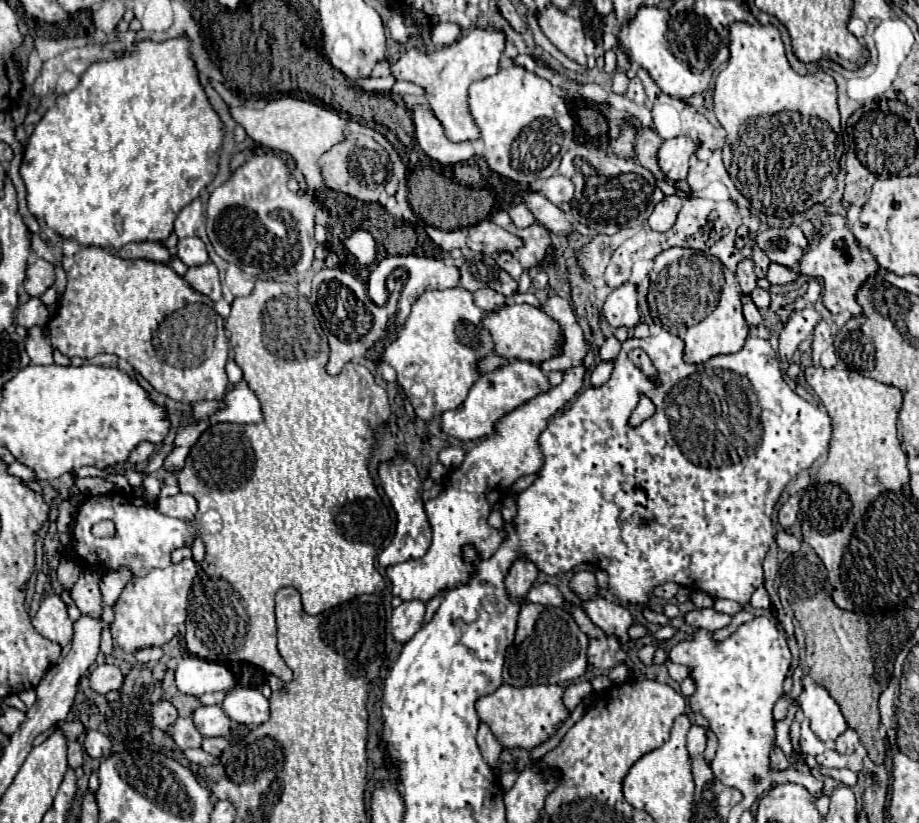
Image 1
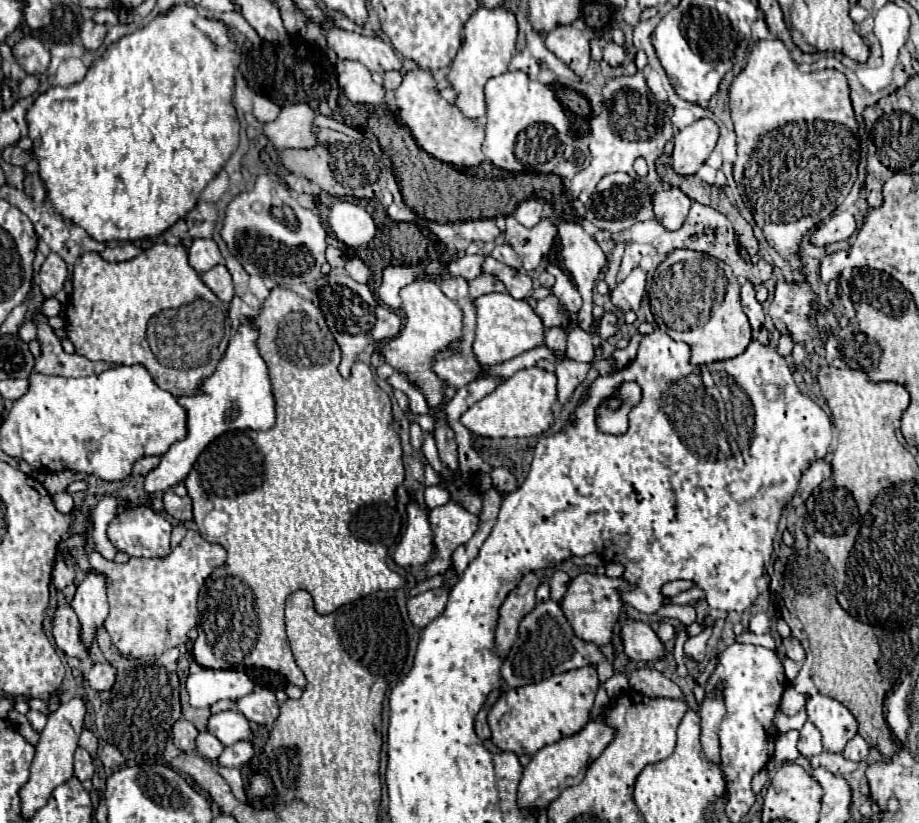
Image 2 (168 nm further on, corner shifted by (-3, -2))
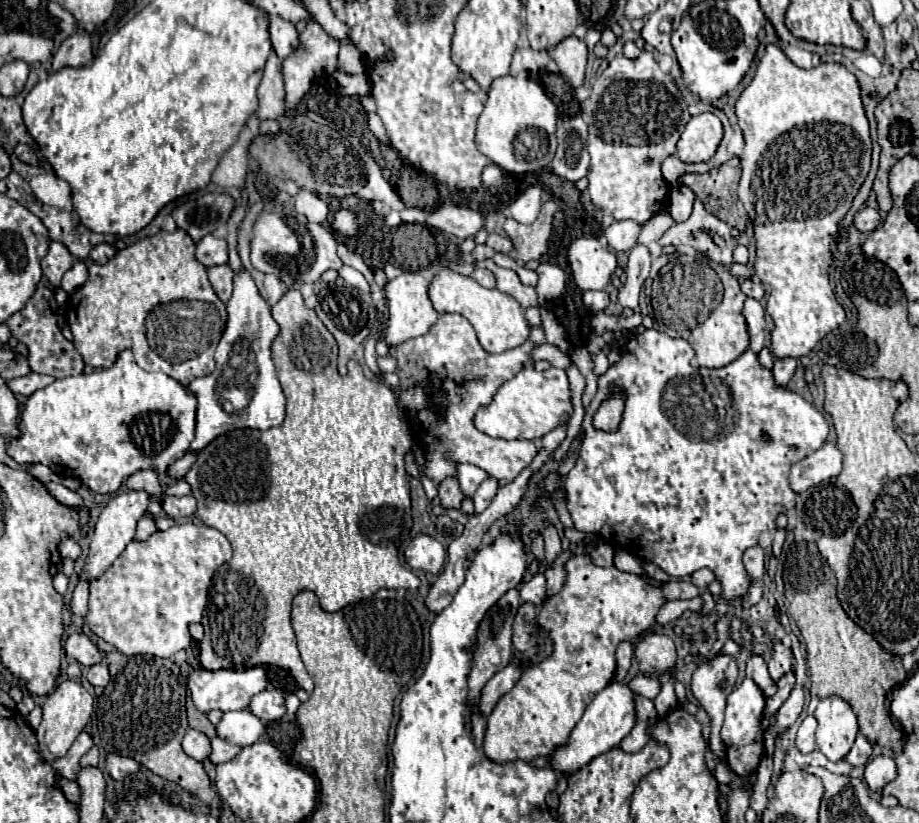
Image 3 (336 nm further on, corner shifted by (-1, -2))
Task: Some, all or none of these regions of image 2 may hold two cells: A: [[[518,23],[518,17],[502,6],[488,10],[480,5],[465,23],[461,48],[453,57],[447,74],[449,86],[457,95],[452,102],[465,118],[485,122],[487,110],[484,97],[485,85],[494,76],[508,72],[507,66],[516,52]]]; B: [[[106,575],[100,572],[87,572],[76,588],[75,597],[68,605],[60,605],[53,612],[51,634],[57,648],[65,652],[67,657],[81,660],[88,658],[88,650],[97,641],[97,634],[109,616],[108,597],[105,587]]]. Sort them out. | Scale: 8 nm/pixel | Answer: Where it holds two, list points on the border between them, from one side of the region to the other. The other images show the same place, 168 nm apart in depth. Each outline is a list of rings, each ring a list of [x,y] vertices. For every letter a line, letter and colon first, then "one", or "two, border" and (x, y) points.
A: one
B: two, border (69, 604), (78, 620), (79, 638), (88, 649)

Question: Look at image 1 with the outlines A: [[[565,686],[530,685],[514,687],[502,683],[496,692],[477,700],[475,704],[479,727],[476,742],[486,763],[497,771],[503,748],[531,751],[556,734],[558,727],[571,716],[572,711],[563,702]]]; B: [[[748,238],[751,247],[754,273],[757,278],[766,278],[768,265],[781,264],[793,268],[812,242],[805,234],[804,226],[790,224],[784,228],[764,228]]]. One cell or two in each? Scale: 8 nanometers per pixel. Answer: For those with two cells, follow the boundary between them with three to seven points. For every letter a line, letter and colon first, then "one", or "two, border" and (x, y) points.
A: two, border (481, 721), (488, 726), (495, 739), (503, 747)
B: two, border (754, 234), (754, 240), (757, 245), (771, 262)

